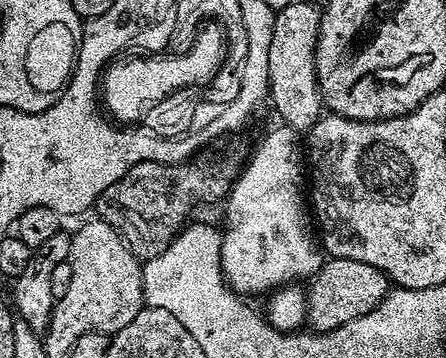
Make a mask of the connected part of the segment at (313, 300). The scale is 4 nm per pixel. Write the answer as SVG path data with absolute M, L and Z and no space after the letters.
M330 257L322 261L321 267L308 279L305 290L305 322L313 332L334 330L347 325L359 316L367 316L371 308L385 299L391 289L389 278L379 268L363 264L363 260L347 260Z

